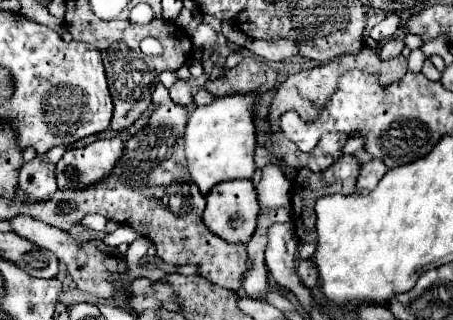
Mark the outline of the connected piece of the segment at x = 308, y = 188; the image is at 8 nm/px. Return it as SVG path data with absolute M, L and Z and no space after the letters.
M343 155L329 171L325 173L311 173L309 169L301 169L297 173L297 179L293 181L293 223L297 229L297 235L301 241L309 241L315 243L317 233L315 233L315 201L323 195L331 195L331 193L341 193L341 195L351 195L357 189L357 175L359 175L359 161L355 155Z

